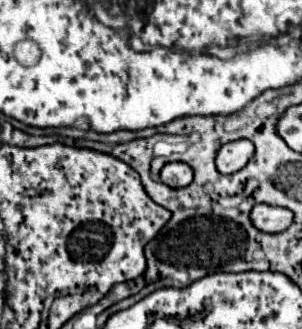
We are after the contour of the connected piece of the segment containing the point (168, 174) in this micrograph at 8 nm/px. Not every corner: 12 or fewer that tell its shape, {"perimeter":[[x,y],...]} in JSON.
{"perimeter":[[166,163],[162,183],[180,189],[192,183],[186,163]]}

